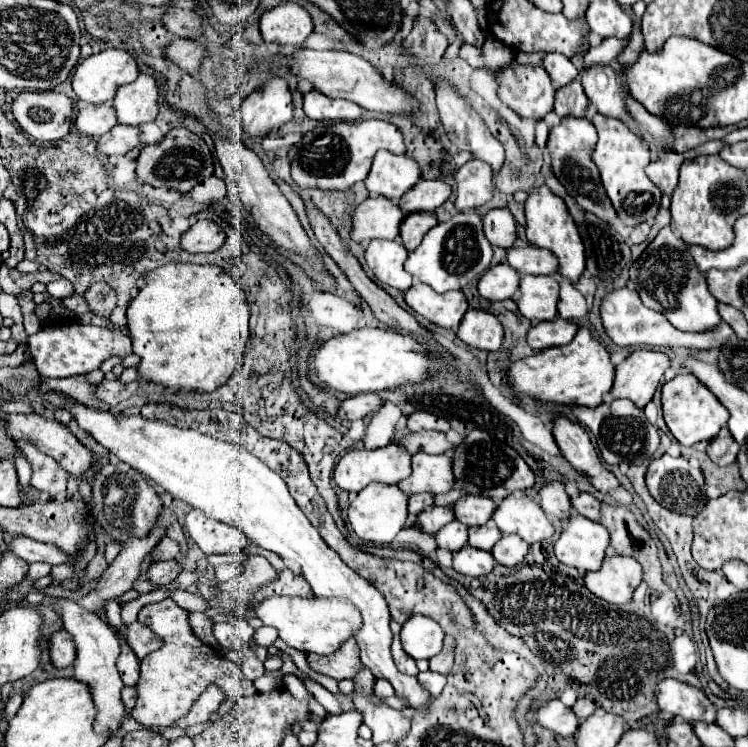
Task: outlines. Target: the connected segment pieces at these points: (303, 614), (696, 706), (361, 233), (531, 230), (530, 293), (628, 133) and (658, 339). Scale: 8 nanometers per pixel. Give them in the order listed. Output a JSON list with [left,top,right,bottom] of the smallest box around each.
[[255,597,361,653],[655,679,717,723],[353,197,403,243],[525,185,585,281],[517,275,559,321],[593,113,661,227],[601,287,731,349]]

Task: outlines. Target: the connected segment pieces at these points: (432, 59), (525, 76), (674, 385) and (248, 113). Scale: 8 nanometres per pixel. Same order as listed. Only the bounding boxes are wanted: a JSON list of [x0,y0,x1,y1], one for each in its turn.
[[405,17,449,65],[487,59,555,119],[661,373,729,445],[241,75,293,137]]

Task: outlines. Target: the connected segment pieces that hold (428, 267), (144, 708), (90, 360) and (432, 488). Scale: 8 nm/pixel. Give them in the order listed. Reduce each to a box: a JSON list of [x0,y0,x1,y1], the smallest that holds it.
[[405,211,493,293],[131,599,257,731],[29,321,131,379],[399,453,455,495]]

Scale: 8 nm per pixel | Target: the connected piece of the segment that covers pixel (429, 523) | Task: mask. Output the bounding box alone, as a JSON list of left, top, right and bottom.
[417,505,455,533]

